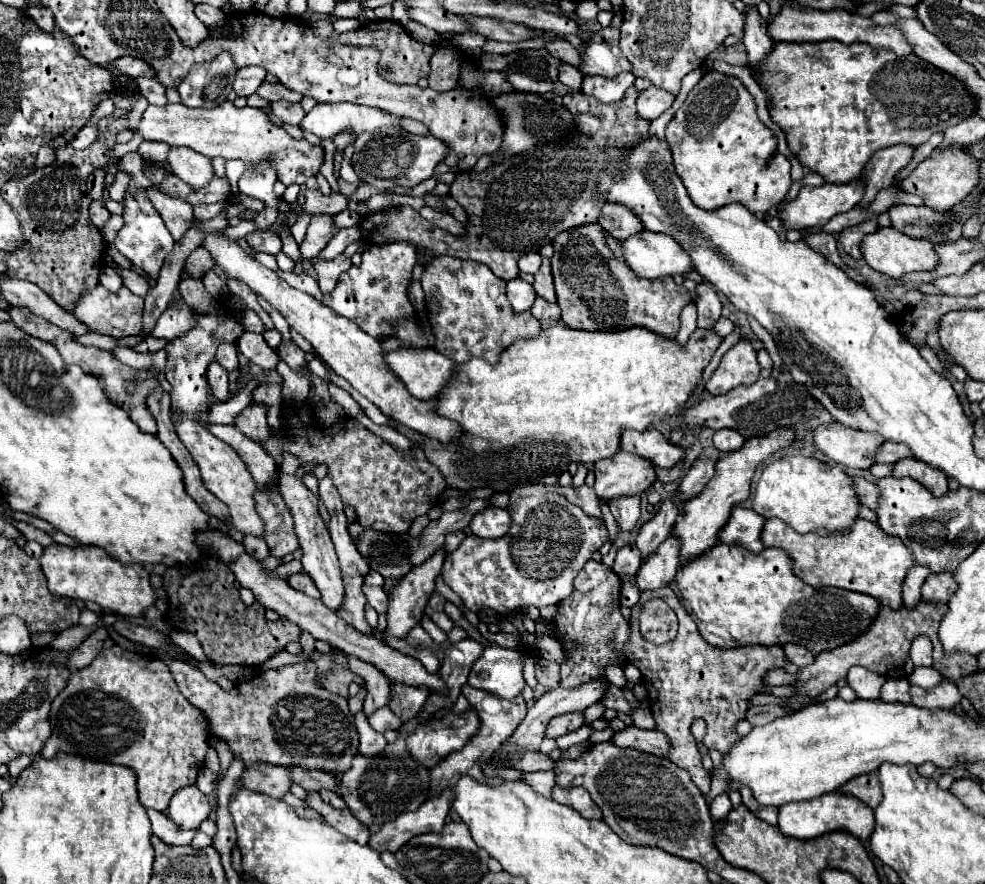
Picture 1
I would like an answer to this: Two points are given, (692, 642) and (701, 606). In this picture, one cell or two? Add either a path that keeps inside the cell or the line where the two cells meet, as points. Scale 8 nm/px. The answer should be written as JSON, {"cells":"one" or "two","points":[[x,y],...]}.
{"cells":"two","points":[[671,584],[671,588],[679,596],[683,608],[696,622],[701,636],[710,645],[715,646],[715,648],[732,648]]}

